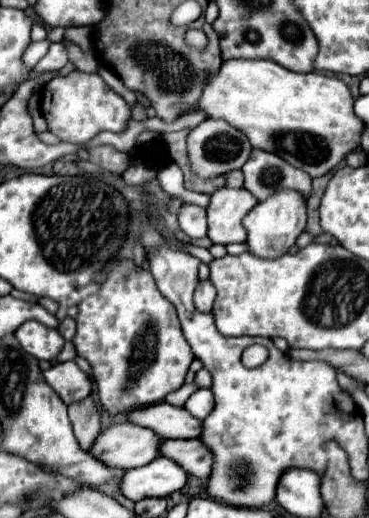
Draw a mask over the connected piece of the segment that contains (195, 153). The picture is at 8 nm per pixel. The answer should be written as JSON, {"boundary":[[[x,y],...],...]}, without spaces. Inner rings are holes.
{"boundary":[[[206,119],[188,135],[188,153],[190,153],[192,169],[196,175],[204,179],[224,175],[232,169],[240,169],[248,161],[250,151],[252,151],[252,145],[246,139],[246,135],[242,135],[242,131],[238,131],[236,127],[230,127],[230,123],[222,119]]]}

